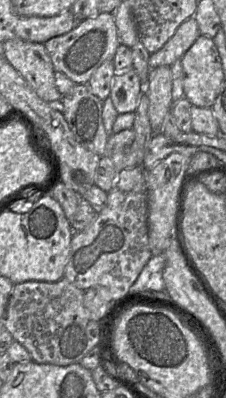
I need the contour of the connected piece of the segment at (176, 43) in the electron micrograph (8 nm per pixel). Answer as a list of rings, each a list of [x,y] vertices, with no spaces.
[[[195,17],[185,20],[160,50],[150,54],[150,69],[171,66],[177,60],[181,60],[200,35]]]

